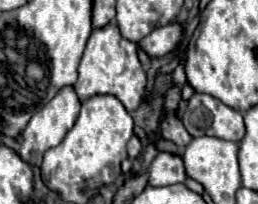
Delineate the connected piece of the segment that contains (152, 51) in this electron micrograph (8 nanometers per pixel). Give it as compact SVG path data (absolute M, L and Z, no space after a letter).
M172 22L168 26L156 28L150 36L140 40L140 46L152 56L152 58L160 58L164 54L168 54L170 50L176 48L176 44L180 42L184 32L184 26L180 22Z

